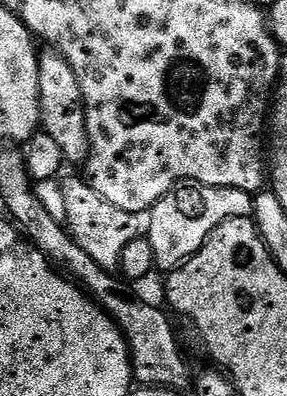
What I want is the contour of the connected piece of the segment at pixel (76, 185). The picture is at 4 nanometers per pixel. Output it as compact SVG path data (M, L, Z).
M71 177L64 180L61 186L64 197L64 224L66 230L81 249L86 250L95 263L105 271L114 272L119 266L121 255L128 242L140 238L143 221L140 215L127 213L118 206L111 205L99 197L82 178Z

